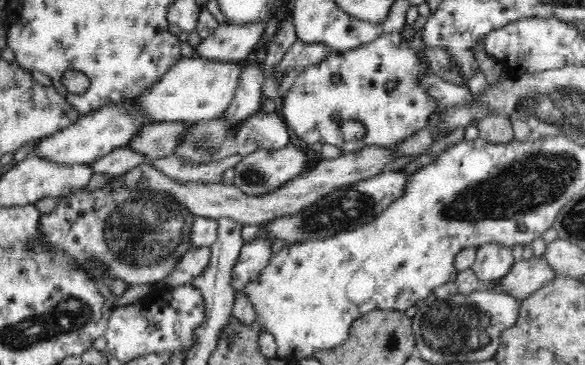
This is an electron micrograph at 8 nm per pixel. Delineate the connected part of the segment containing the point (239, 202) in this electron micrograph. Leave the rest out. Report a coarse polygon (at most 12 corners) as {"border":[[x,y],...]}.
{"border":[[395,147],[316,161],[261,195],[177,183],[147,163],[110,185],[171,193],[196,216],[243,225],[293,217],[377,176]]}

